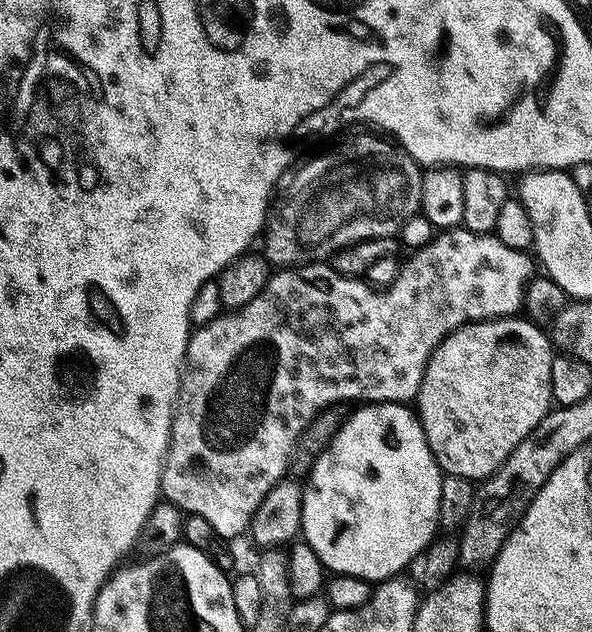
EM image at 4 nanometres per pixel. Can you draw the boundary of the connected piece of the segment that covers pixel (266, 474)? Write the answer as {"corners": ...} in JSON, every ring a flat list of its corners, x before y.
{"corners":[[467,229,442,231,437,234,430,245,426,245,420,251,415,252,411,258,412,260,401,269,400,276,393,281,392,287,386,288,385,291,375,291,375,289,368,284,368,281,365,281,364,279,347,279,346,277,342,277,332,268,332,266,324,264,323,267,323,262,320,261,313,261,307,265,301,265,291,269,280,269,269,278,266,289,261,295,254,297,254,301,250,301,250,305,246,305,242,310,235,313,224,313,213,323,206,324,205,327,199,328,199,330,193,334,192,340,188,343,188,357,184,364,184,377,180,380,180,397,174,408,174,418,172,420,172,446,168,449,168,458,164,464,164,476,160,482,160,490,163,498,167,500,167,502,173,503,174,506,179,507,181,511,187,513,189,516,197,515,206,521,210,521,210,525,214,525,214,529,219,533,221,540,229,541,228,539,236,539,239,535,247,536,252,526,252,521,256,518,260,506,266,501,266,497,278,484,285,482,296,453,296,445,299,443,302,433,308,429,308,426,310,426,311,423,323,413,323,411,339,408,341,406,339,403,356,403,352,405,375,405,377,403,398,403,401,405,415,404,420,398,422,381,426,377,426,369,430,365,430,361,434,357,436,350,441,347,441,345,444,344,454,332,462,330,470,323,488,323,491,319,510,319,519,316,521,312,525,310,526,292,534,278,534,272,532,272,532,263,534,267,533,256,522,251,510,249,510,245,502,245,502,241,497,239,495,234,479,235,478,233,474,233]]}

